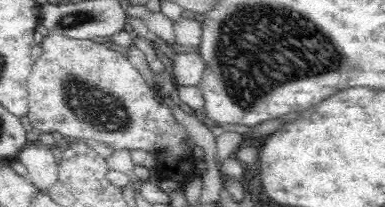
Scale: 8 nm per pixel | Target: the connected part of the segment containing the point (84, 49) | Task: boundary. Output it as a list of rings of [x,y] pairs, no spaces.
[[[49,31],[41,38],[42,55],[34,62],[26,82],[28,117],[33,130],[42,133],[58,132],[71,139],[91,139],[106,142],[108,149],[143,150],[155,162],[155,176],[159,182],[173,182],[177,188],[185,188],[185,182],[193,175],[197,159],[192,152],[195,144],[189,130],[179,122],[173,110],[159,93],[157,85],[149,86],[147,80],[128,61],[123,52],[109,49],[106,43],[91,38],[73,38],[69,34]]]

